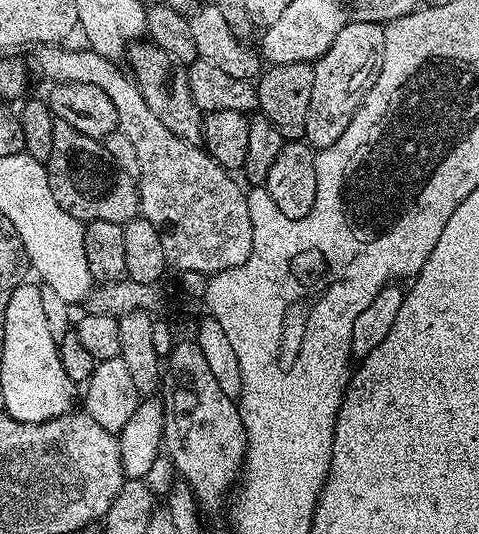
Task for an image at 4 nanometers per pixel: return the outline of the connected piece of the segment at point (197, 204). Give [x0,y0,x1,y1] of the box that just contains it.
[29,47,253,275]

